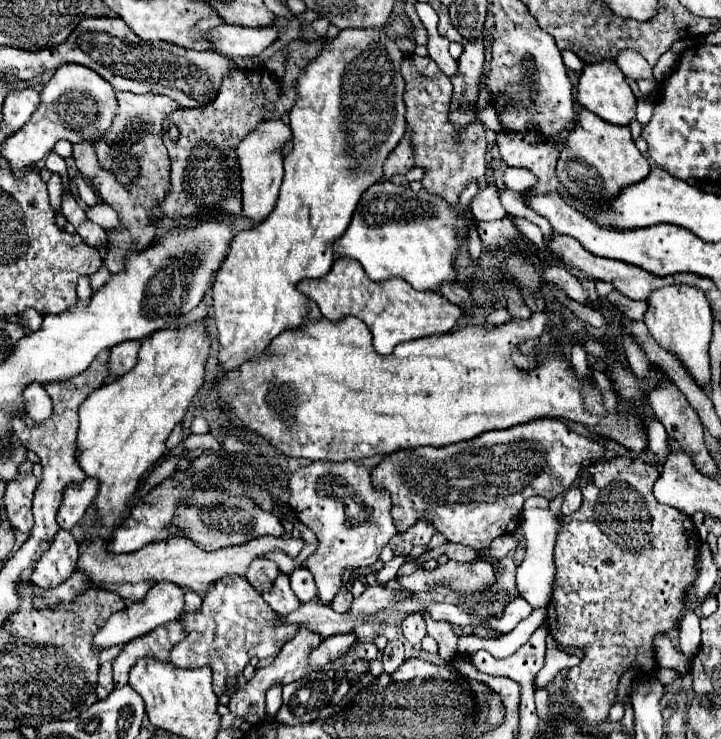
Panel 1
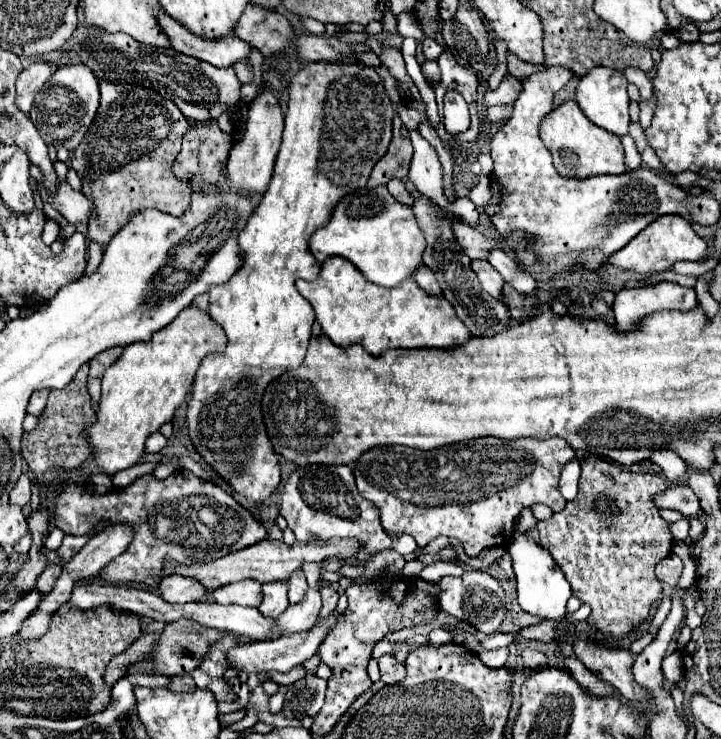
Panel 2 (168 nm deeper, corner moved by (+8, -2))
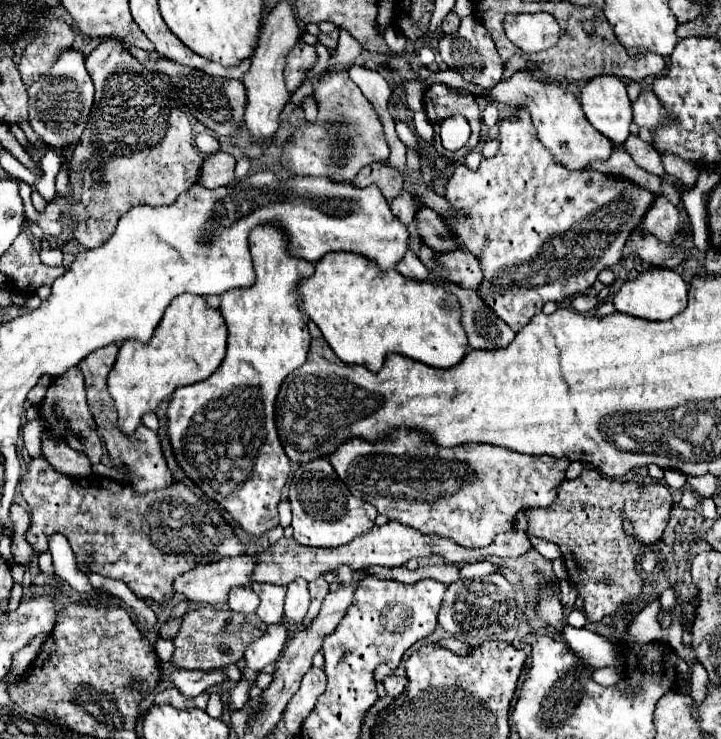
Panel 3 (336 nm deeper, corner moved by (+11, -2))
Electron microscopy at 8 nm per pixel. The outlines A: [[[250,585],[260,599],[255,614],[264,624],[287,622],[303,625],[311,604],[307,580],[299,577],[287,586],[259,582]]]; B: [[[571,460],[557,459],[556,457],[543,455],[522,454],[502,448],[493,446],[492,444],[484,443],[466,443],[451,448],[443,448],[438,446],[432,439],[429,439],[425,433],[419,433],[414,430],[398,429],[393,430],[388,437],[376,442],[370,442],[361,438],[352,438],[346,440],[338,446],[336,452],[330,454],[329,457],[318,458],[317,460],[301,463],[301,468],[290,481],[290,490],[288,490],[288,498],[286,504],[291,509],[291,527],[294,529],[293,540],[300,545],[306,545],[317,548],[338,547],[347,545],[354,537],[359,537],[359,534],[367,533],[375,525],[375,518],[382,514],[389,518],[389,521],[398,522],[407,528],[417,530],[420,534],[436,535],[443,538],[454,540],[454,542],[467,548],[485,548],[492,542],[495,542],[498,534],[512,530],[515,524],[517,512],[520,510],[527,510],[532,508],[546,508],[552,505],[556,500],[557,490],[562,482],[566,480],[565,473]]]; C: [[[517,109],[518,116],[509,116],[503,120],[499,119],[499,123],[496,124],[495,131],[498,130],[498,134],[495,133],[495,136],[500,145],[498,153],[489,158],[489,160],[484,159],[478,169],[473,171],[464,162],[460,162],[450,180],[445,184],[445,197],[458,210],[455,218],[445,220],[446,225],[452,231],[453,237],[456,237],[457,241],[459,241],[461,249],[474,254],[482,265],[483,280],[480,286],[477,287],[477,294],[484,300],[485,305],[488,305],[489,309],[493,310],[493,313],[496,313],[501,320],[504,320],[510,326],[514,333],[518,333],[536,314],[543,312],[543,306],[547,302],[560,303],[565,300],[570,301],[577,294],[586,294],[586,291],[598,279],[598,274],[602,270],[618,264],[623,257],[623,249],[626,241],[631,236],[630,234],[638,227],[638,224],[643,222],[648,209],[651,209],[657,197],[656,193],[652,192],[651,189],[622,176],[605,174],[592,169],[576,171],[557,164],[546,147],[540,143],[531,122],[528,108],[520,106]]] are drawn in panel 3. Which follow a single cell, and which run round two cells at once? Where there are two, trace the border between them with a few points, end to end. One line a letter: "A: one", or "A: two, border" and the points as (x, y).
A: two, border (287, 586), (282, 606), (282, 618), (284, 621)
B: two, border (329, 457), (331, 466), (347, 489), (355, 497), (369, 501), (375, 507), (378, 514)
C: one

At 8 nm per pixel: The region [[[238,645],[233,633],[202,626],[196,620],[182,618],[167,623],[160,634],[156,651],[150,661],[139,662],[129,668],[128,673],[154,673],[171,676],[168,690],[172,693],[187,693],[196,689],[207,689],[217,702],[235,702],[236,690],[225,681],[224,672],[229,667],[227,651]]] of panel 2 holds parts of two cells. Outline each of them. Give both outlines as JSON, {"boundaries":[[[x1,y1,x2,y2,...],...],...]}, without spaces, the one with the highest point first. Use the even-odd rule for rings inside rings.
{"boundaries":[[[182,618,175,622,167,623,165,629,160,634,152,659,134,664,134,666,129,668,128,673,154,673,171,677,188,675,205,660,205,657,209,654,210,646,220,642,221,638,224,638,224,635,224,631,202,626,196,620]],[[226,633,220,642,210,646,209,654,188,675,172,676,168,690,172,693,187,693,196,689,207,689,217,702,235,702,236,690,225,681,224,672,229,667,227,651,238,645,233,633]]]}

